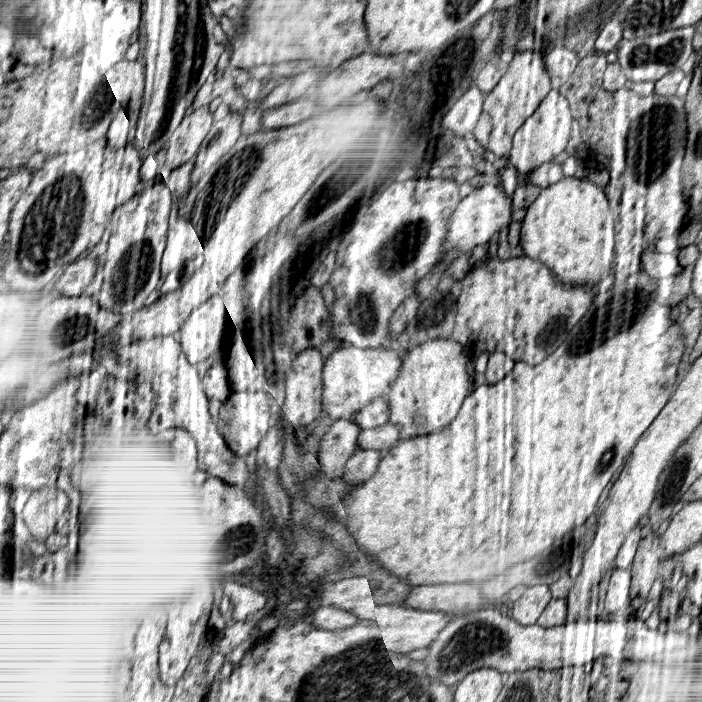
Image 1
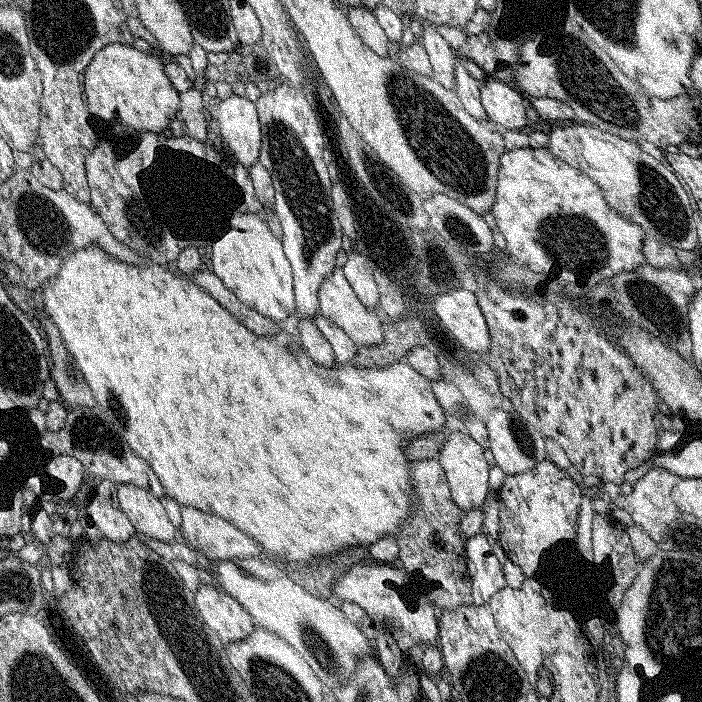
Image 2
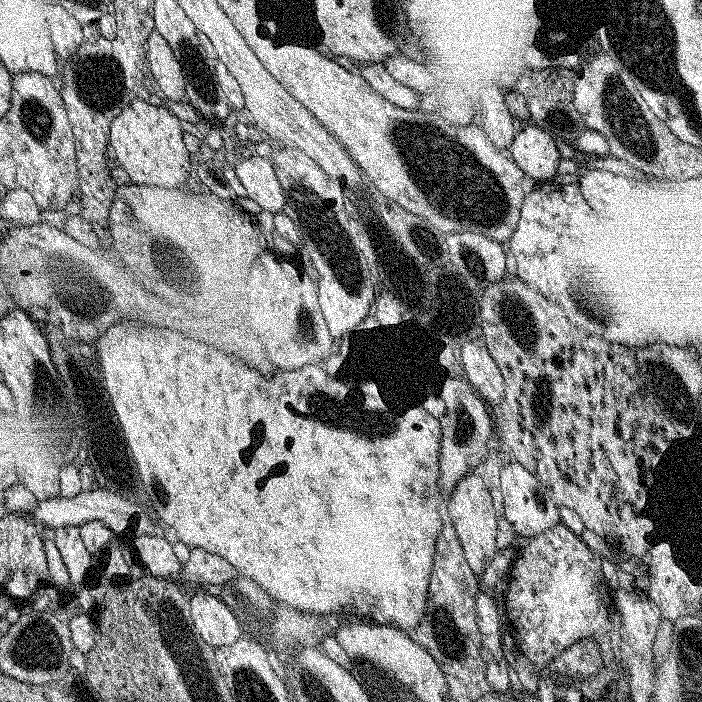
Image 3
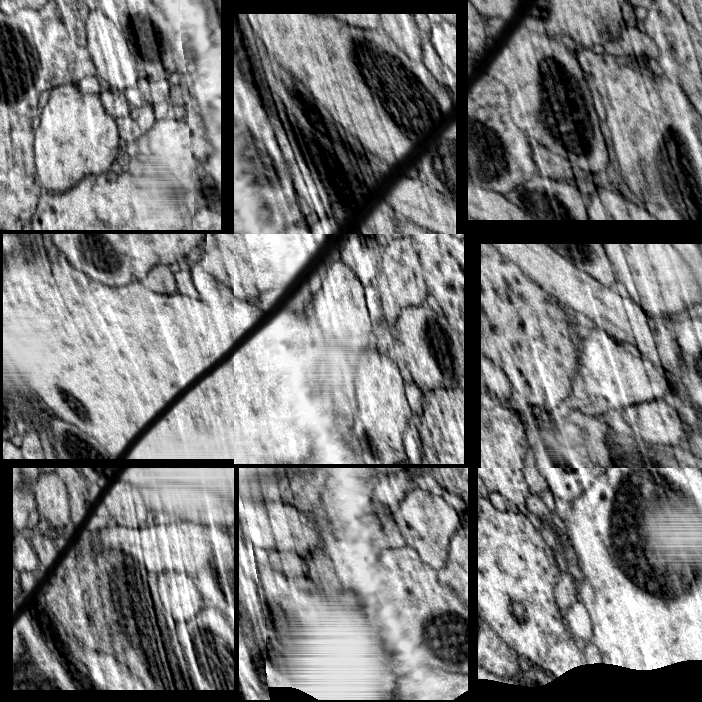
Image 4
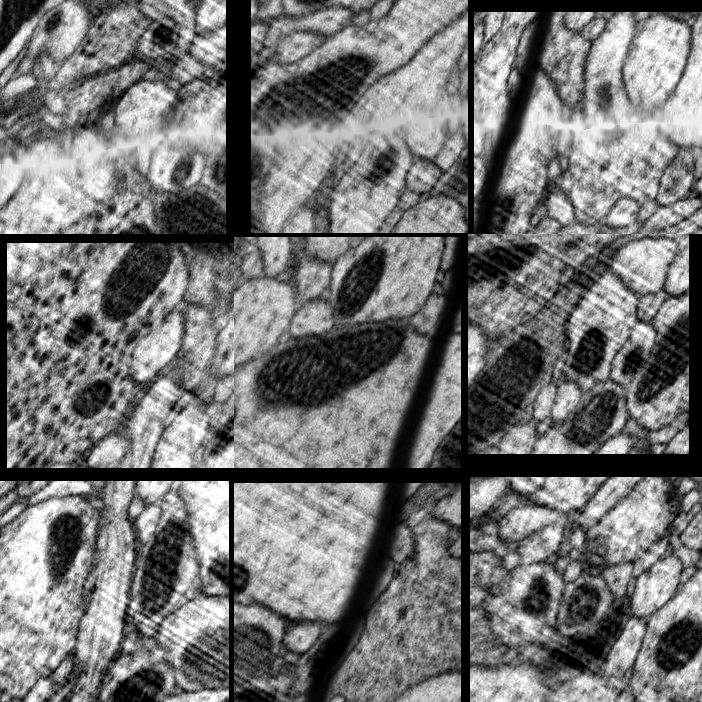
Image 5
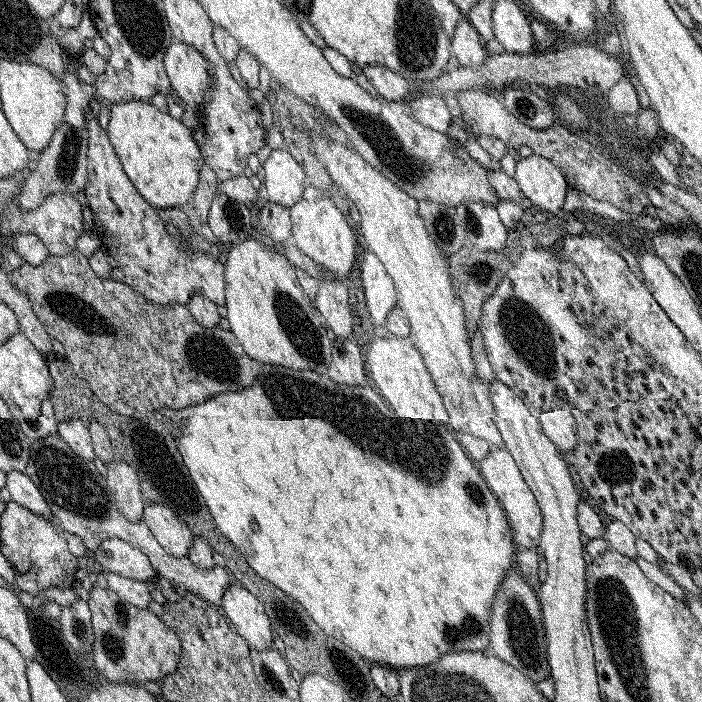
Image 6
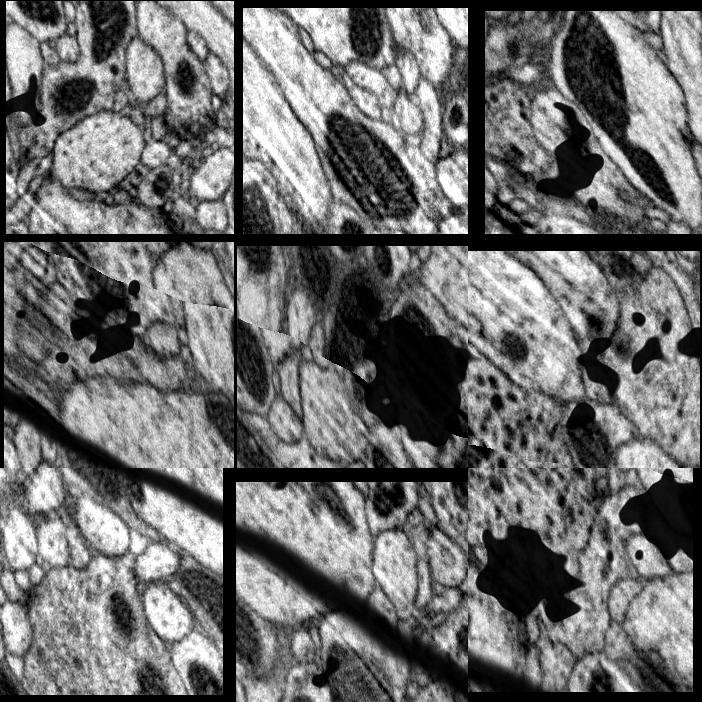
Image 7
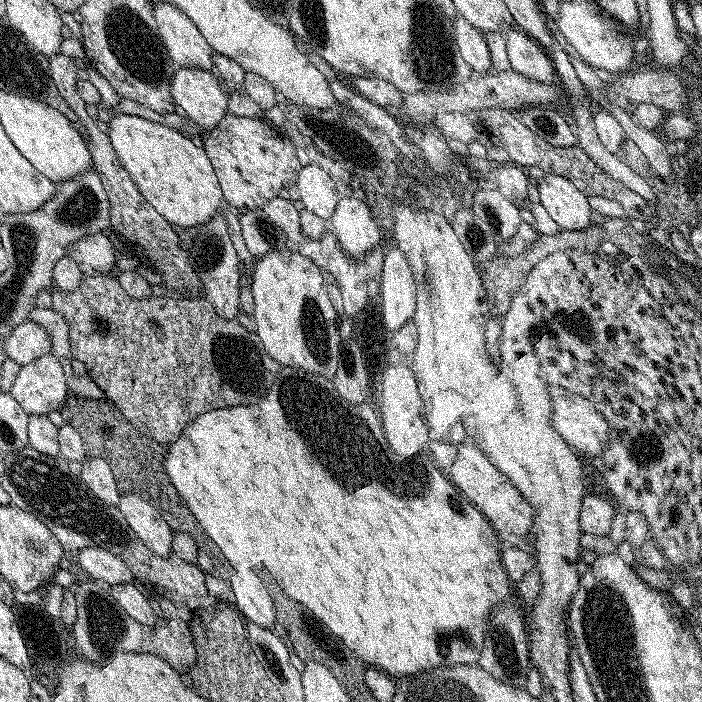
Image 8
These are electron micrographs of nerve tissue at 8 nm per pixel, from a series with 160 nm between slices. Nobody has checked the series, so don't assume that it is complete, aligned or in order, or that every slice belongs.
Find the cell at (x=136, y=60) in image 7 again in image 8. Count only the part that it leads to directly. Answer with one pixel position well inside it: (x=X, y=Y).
(x=203, y=99)

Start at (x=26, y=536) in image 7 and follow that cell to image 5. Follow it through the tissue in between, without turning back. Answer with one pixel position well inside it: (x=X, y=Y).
(x=534, y=549)

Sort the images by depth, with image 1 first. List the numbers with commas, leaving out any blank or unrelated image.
1, 4, 2, 3, 7, 5, 6, 8

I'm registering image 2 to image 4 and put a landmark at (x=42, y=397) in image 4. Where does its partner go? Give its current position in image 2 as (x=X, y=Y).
(x=64, y=372)

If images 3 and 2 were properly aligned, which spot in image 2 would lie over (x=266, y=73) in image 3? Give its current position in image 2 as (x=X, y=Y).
(x=287, y=12)

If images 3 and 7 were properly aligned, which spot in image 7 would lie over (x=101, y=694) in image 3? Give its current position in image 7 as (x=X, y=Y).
(x=27, y=684)

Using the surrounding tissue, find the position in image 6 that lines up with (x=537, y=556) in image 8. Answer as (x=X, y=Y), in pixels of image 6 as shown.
(x=557, y=559)

